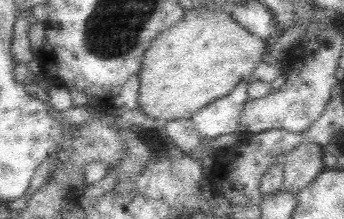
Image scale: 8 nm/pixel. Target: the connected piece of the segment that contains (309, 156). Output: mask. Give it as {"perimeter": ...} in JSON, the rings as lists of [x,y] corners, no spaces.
{"perimeter":[[[304,142],[304,144],[298,144],[298,146],[292,148],[284,158],[284,190],[297,193],[304,186],[308,186],[310,182],[313,182],[327,168],[324,161],[322,161],[323,155],[323,147],[316,142]]]}

